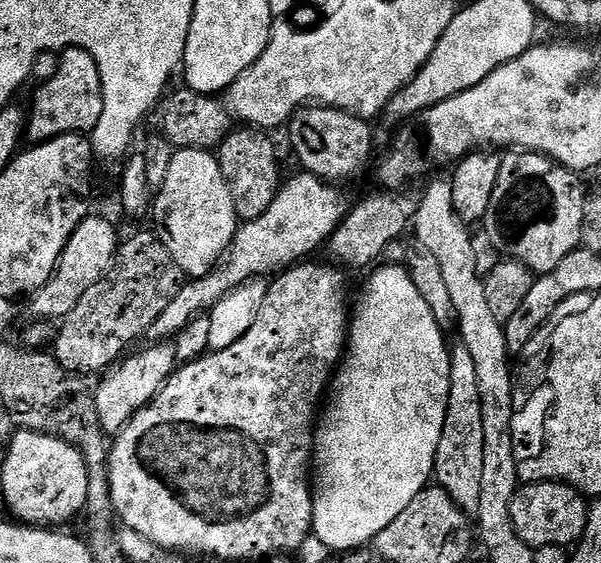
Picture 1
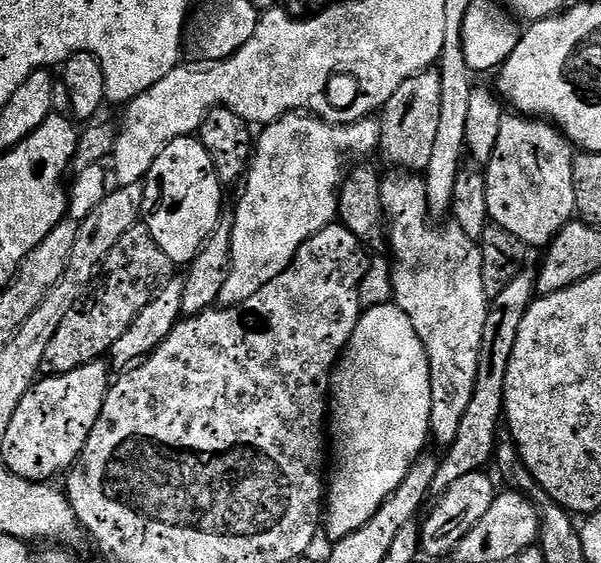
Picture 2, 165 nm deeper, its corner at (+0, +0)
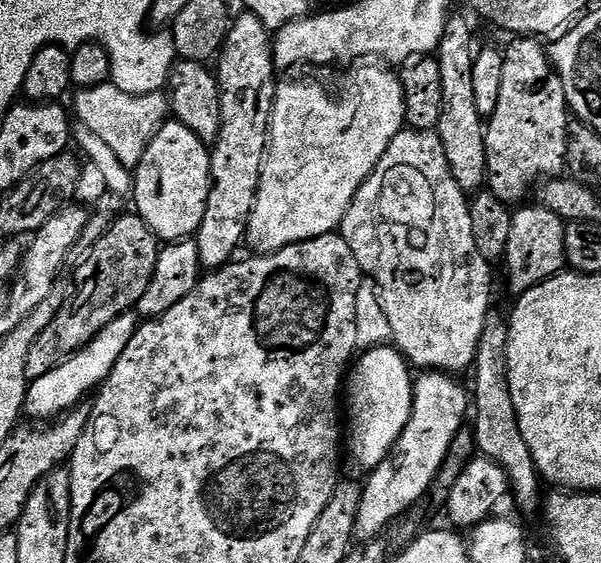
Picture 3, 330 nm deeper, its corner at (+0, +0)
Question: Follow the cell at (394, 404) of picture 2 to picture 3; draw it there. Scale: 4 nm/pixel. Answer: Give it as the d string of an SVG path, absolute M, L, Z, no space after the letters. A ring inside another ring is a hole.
M395 346L361 351L351 365L346 376L346 452L364 470L378 467L387 458L394 442L398 442L402 430L406 430L412 409L413 383L413 369Z

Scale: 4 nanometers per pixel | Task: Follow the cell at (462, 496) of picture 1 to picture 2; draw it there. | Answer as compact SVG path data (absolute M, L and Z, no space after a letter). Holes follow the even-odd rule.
M396 174L393 180L385 179L383 181L380 193L382 194L382 202L384 203L385 213L390 220L390 244L392 240L392 256L394 261L392 264L392 295L394 302L399 305L400 309L414 322L414 328L420 338L422 344L428 354L430 362L430 378L432 379L432 430L430 433L431 439L436 440L442 446L452 445L454 440L458 438L458 428L462 426L463 415L466 414L466 408L470 406L470 400L474 398L474 384L478 382L478 366L480 365L480 351L482 350L482 334L486 330L486 318L490 307L490 285L484 278L482 270L482 254L477 241L472 240L469 236L462 232L462 226L455 222L449 222L445 228L435 228L431 224L430 213L427 206L427 186L424 184L425 177L420 174Z

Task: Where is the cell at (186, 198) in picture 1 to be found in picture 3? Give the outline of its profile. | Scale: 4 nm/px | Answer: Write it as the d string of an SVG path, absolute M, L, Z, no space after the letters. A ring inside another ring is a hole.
M169 119L146 146L146 154L142 154L142 162L134 169L134 201L136 200L135 215L144 219L146 226L157 238L164 242L187 240L195 237L198 226L202 226L202 214L206 214L206 202L212 189L212 158L209 145L203 144L179 120Z

